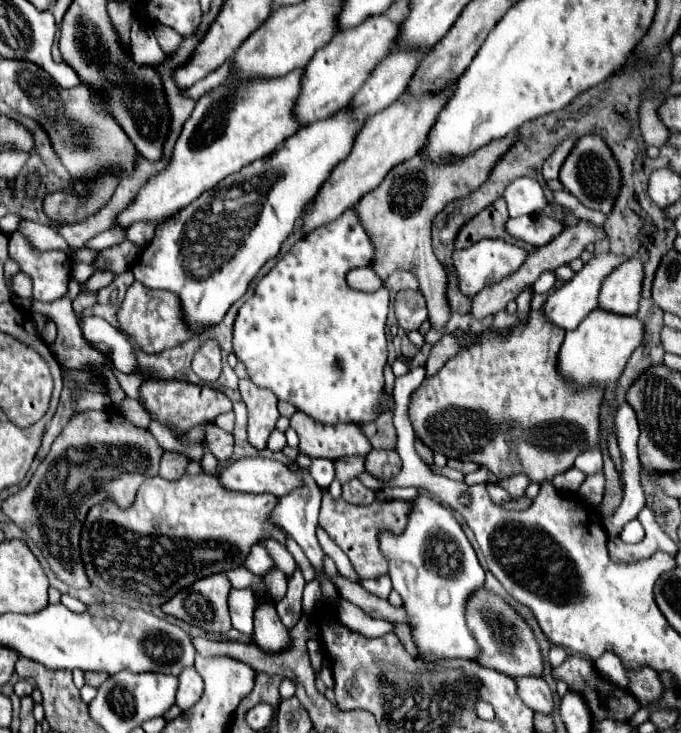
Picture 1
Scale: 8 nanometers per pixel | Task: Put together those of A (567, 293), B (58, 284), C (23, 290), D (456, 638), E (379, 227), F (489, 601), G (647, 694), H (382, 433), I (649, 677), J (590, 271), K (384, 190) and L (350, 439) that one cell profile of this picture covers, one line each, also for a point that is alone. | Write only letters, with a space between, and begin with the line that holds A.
A J
B
C
D
E K
F
G I
H
L

